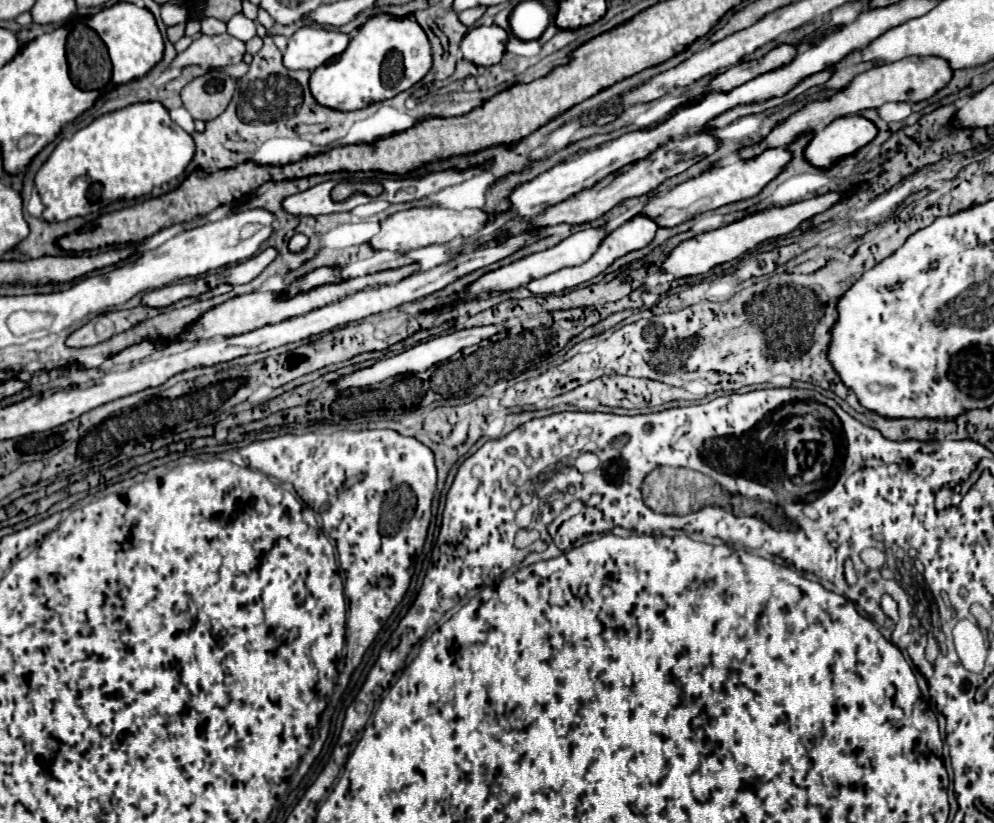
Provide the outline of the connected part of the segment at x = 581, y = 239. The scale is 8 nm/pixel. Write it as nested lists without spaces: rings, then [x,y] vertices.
[[[588,228],[588,230],[582,230],[582,232],[576,232],[572,236],[568,236],[566,240],[562,240],[558,246],[554,248],[548,248],[544,252],[538,252],[538,254],[530,254],[514,264],[508,264],[496,272],[488,272],[484,274],[480,280],[476,280],[474,284],[470,284],[466,288],[466,296],[460,300],[460,302],[468,302],[472,300],[474,294],[482,292],[482,290],[510,290],[510,288],[516,288],[516,286],[526,286],[528,282],[536,280],[536,278],[542,278],[542,276],[548,276],[560,268],[566,268],[566,266],[580,266],[584,264],[586,260],[592,258],[592,254],[598,250],[598,246],[602,244],[602,240],[608,236],[608,230],[604,228]]]

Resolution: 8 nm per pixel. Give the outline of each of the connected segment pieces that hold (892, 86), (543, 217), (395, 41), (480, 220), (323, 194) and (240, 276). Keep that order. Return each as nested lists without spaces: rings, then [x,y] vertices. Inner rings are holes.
[[[908,56],[908,58],[892,62],[892,64],[876,66],[872,70],[856,76],[844,92],[836,92],[834,96],[830,96],[828,100],[822,100],[822,102],[812,102],[812,104],[804,106],[800,112],[792,114],[788,120],[778,124],[762,140],[762,144],[764,144],[764,148],[776,148],[776,146],[790,144],[798,136],[802,136],[802,132],[814,130],[820,122],[832,122],[840,116],[856,114],[858,110],[866,110],[866,108],[878,108],[886,102],[914,104],[914,102],[926,100],[926,98],[934,96],[938,90],[942,90],[950,82],[952,74],[954,74],[954,70],[950,68],[950,64],[944,58],[938,58],[938,56],[924,56],[924,58],[922,56]]]
[[[702,132],[696,136],[684,136],[684,140],[674,140],[672,144],[664,144],[664,148],[658,148],[656,152],[652,152],[652,156],[648,156],[648,160],[638,160],[636,164],[626,164],[624,168],[620,168],[620,172],[612,172],[612,176],[606,176],[604,180],[600,180],[600,184],[594,184],[592,188],[578,192],[576,196],[572,196],[560,204],[554,204],[546,212],[538,214],[532,228],[554,226],[560,222],[582,224],[582,222],[596,220],[626,198],[634,198],[634,196],[642,196],[642,194],[652,192],[666,178],[672,178],[672,176],[684,172],[686,168],[690,168],[692,164],[700,162],[702,158],[714,154],[716,148],[718,148],[718,138],[708,134],[708,132]]]
[[[378,14],[356,32],[346,52],[312,72],[310,90],[316,102],[326,108],[360,110],[412,88],[428,74],[430,66],[432,52],[420,24],[414,18]]]
[[[410,208],[396,212],[380,222],[380,232],[368,240],[374,250],[392,250],[396,254],[406,254],[416,248],[444,244],[458,236],[470,238],[488,224],[488,214],[484,210],[450,210],[450,208]]]
[[[322,182],[306,192],[288,196],[284,200],[284,208],[290,214],[300,214],[300,216],[320,216],[320,214],[332,214],[332,212],[348,212],[360,204],[368,204],[370,198],[364,194],[354,194],[352,198],[344,202],[334,202],[330,198],[330,190],[334,188],[334,182]]]
[[[266,248],[262,250],[260,254],[236,264],[236,266],[230,266],[226,268],[226,284],[248,284],[252,282],[254,278],[260,276],[260,272],[276,258],[276,250],[274,248]]]

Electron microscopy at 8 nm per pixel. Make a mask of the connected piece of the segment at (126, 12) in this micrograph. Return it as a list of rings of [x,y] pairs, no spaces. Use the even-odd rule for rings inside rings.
[[[118,2],[110,8],[104,8],[96,14],[96,32],[108,48],[108,56],[112,62],[112,82],[116,86],[146,76],[162,60],[164,54],[162,34],[156,26],[154,16],[146,8],[138,8],[136,4],[128,2]],[[118,62],[126,62],[126,66],[114,66]]]

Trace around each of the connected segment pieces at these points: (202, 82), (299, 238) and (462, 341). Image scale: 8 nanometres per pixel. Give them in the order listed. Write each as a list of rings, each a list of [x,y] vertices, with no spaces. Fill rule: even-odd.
[[[210,70],[182,88],[182,102],[194,120],[208,122],[226,110],[234,90],[236,84],[228,74]]]
[[[296,234],[296,236],[292,236],[290,242],[288,242],[288,250],[290,250],[292,254],[298,254],[298,252],[306,250],[306,246],[308,246],[308,238],[306,238],[304,234]]]
[[[490,324],[490,326],[474,326],[474,328],[464,328],[464,330],[458,330],[454,334],[446,334],[446,336],[440,336],[440,338],[434,338],[434,340],[428,340],[428,342],[420,342],[416,346],[412,346],[410,350],[402,352],[402,354],[396,354],[396,356],[390,356],[390,358],[384,358],[380,360],[378,364],[370,366],[370,368],[364,368],[364,370],[358,370],[354,374],[348,374],[344,378],[340,378],[334,386],[338,390],[344,390],[344,388],[352,388],[352,386],[358,386],[358,388],[366,388],[366,386],[372,386],[376,382],[384,382],[386,378],[392,378],[392,376],[398,376],[398,374],[416,374],[416,372],[424,372],[444,360],[448,360],[450,356],[454,356],[456,352],[468,348],[468,346],[474,346],[498,332],[502,332],[504,324]]]

